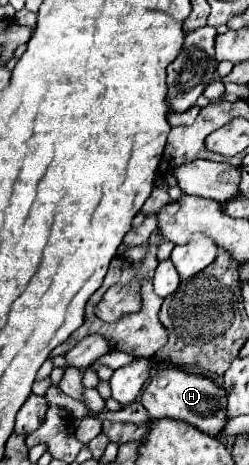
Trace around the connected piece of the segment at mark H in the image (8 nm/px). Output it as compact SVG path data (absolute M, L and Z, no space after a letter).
M167 368L161 370L149 386L141 394L141 404L147 408L147 412L153 418L171 418L171 420L181 420L197 430L217 436L225 424L225 392L221 386L217 386L213 380L197 376L197 374L187 374L179 368Z

